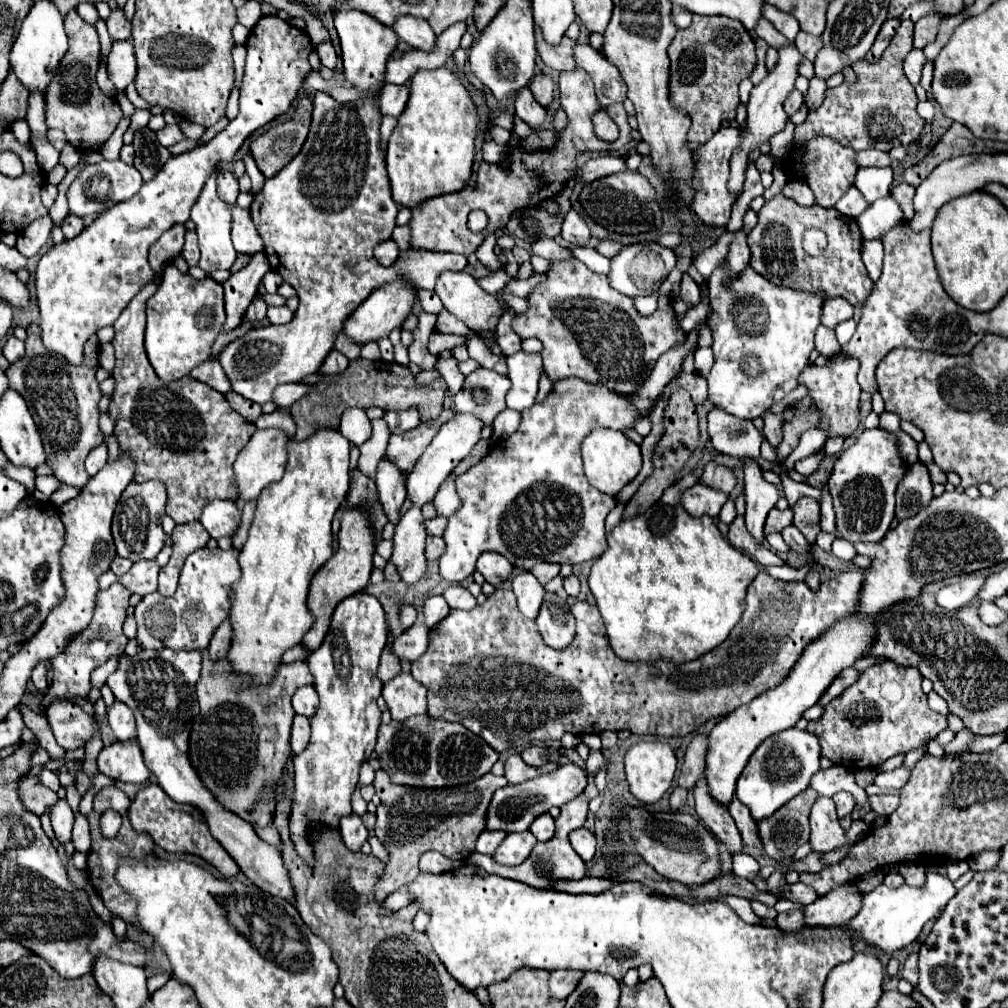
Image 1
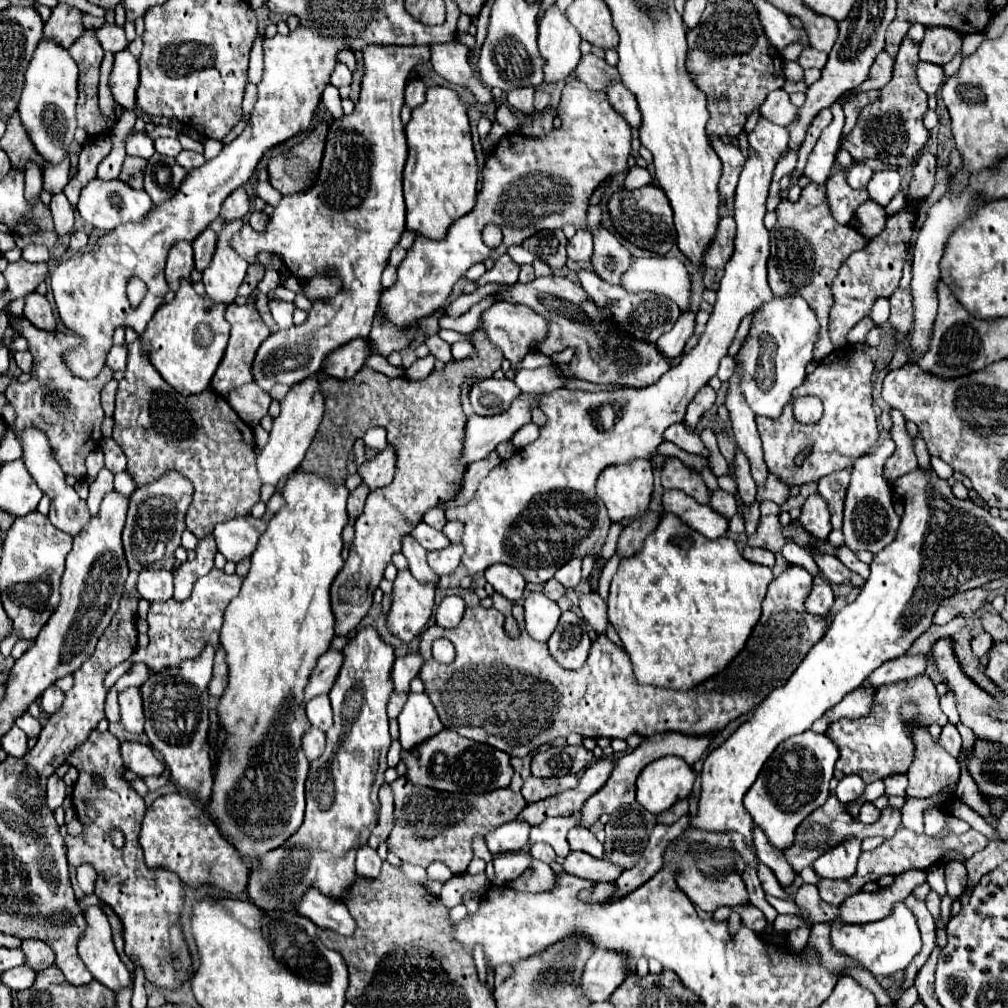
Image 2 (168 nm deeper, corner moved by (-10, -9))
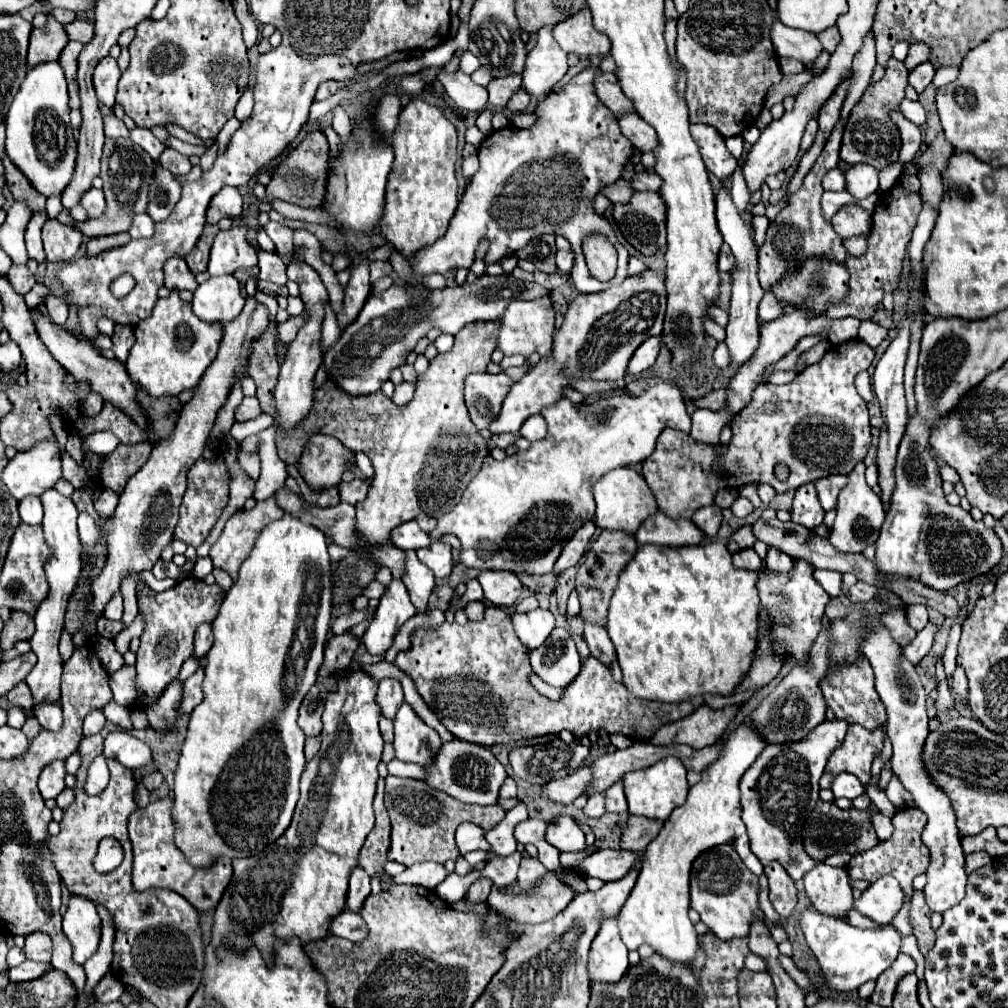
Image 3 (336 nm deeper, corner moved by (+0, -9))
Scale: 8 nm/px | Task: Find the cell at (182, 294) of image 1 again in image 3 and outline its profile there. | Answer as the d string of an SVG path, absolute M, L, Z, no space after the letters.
M170 292L168 298L160 298L152 310L152 314L140 320L134 328L136 342L126 360L126 372L130 378L144 386L144 390L154 396L178 396L184 390L192 390L210 362L216 358L222 326L208 326L204 320L192 314L192 306L182 302L178 292Z

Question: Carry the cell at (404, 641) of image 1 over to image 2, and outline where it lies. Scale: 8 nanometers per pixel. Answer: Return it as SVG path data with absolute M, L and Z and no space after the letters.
M412 652L412 654L406 654L406 656L402 656L402 658L396 658L394 668L392 668L394 688L396 688L398 692L408 692L410 680L418 676L422 664L424 664L424 660L422 660L420 652Z

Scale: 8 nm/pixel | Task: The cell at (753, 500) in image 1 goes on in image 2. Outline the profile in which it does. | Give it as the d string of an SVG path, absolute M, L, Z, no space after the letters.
M734 374L730 378L726 408L732 418L732 434L736 438L736 444L748 456L750 468L752 468L752 478L754 478L756 486L762 488L766 484L768 468L764 462L764 454L762 454L764 450L762 450L760 434L758 434L758 428L754 422L754 412L746 406L746 400L742 398L742 394L738 390L738 374Z

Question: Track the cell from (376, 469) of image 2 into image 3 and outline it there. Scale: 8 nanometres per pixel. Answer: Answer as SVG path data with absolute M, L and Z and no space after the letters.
M354 478L352 482L340 482L338 492L340 492L342 502L348 502L354 506L356 502L362 502L366 498L368 484L364 484L360 478Z

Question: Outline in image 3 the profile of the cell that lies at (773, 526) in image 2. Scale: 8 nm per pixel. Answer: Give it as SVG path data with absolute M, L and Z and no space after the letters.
M742 526L730 536L730 544L726 544L726 546L728 546L730 554L734 554L734 552L740 552L744 548L752 548L754 542L756 542L756 538L752 534L752 526Z

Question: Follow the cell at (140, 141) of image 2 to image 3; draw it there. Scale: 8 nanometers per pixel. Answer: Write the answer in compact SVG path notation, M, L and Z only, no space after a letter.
M104 116L104 134L108 136L108 138L128 138L128 128L126 128L126 124L120 120L120 118L116 118L116 116Z

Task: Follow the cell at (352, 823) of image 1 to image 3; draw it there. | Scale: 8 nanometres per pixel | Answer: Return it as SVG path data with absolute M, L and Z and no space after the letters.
M356 866L350 874L350 888L348 888L348 900L346 900L348 910L360 912L368 894L370 894L370 878L368 874L364 874L364 870Z

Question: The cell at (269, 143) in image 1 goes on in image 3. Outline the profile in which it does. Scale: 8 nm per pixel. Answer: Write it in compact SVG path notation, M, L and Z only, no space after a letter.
M320 130L310 132L298 148L294 148L288 158L274 170L270 184L266 186L266 196L268 198L278 198L302 208L312 208L320 206L324 200L326 184L328 184L328 140Z

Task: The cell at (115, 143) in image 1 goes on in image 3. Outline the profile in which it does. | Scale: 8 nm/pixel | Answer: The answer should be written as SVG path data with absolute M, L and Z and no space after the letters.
M118 138L118 140L106 140L102 150L102 172L100 178L104 180L104 196L106 196L106 210L100 218L90 218L82 224L76 224L76 228L86 238L98 238L118 232L128 232L132 226L132 218L140 212L146 212L148 206L148 188L154 178L156 162L140 150L132 140Z

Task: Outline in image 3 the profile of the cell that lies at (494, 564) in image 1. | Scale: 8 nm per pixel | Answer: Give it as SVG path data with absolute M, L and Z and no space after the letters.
M486 570L478 576L478 582L482 584L484 600L498 608L512 608L522 592L518 576L504 570Z

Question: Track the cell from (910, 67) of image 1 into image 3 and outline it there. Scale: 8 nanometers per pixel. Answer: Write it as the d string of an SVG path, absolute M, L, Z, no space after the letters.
M924 62L924 64L920 64L920 66L916 66L912 72L910 72L910 86L918 92L918 94L922 94L924 92L924 88L932 82L932 78L934 78L934 66L930 64L930 62Z

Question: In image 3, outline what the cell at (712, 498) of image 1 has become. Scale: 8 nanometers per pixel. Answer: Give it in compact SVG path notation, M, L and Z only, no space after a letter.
M662 510L650 516L634 536L638 546L658 544L658 546L672 546L672 548L692 546L704 540L704 534L700 534L700 528L694 522L672 520Z

